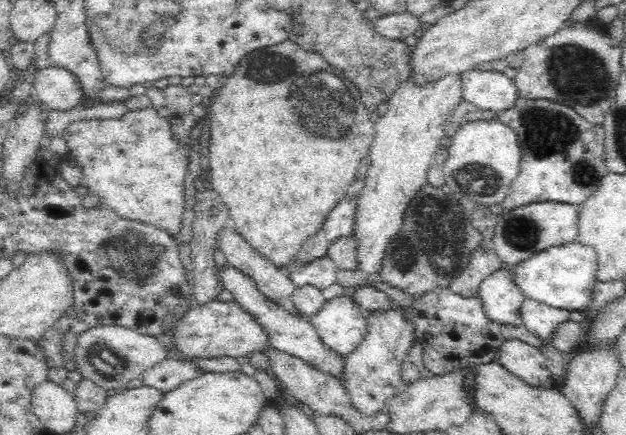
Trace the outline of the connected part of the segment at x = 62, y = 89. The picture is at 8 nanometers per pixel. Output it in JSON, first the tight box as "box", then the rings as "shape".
{"box":[34,65,83,111],"shape":[[[51,65],[36,76],[34,97],[48,110],[68,111],[83,103],[83,86],[66,68]]]}

